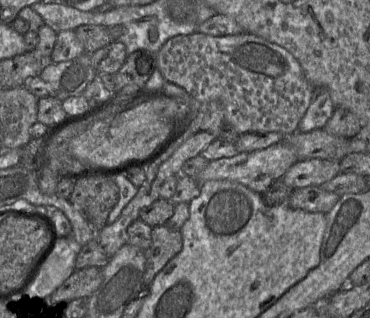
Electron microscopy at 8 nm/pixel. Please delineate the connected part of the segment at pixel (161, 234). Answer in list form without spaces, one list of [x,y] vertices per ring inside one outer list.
[[[166,225],[152,227],[151,238],[151,246],[147,250],[144,250],[145,287],[152,284],[156,275],[182,250],[183,247],[181,231],[172,230]]]

